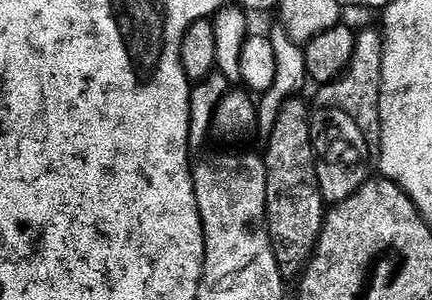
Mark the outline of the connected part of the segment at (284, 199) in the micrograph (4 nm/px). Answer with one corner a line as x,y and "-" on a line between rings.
301,98
286,100
275,118
275,126
268,129
269,149
263,152
267,166
267,210
269,211
269,234
273,238
273,248
277,252
277,261
286,277
296,277
305,265
313,259
313,252
321,237
325,225
327,200
323,195
323,181
319,175
319,152
313,149
315,128
309,121
309,108

